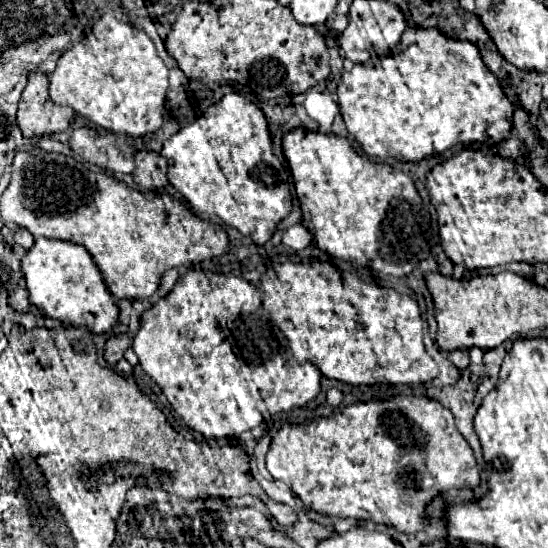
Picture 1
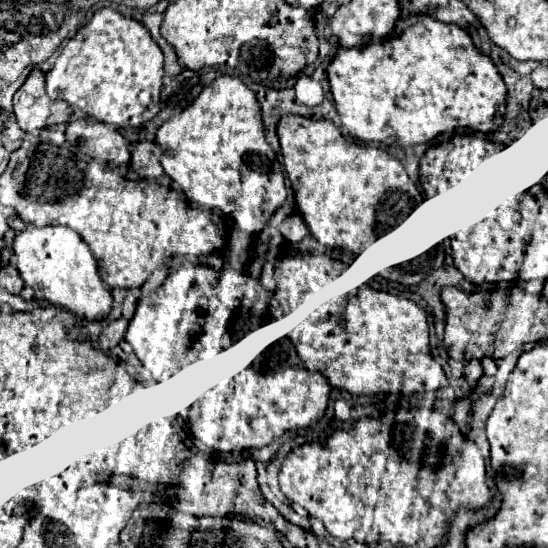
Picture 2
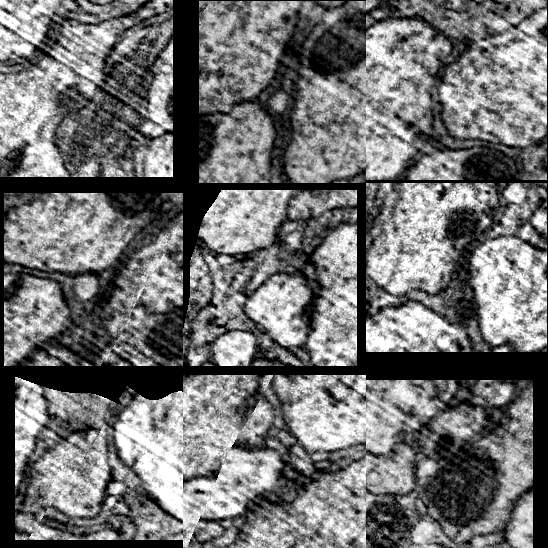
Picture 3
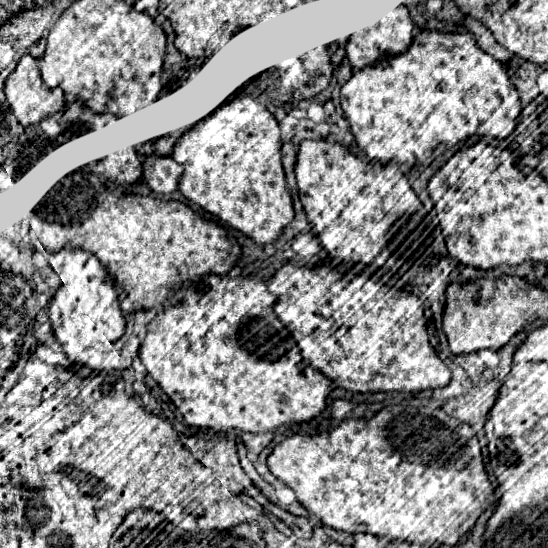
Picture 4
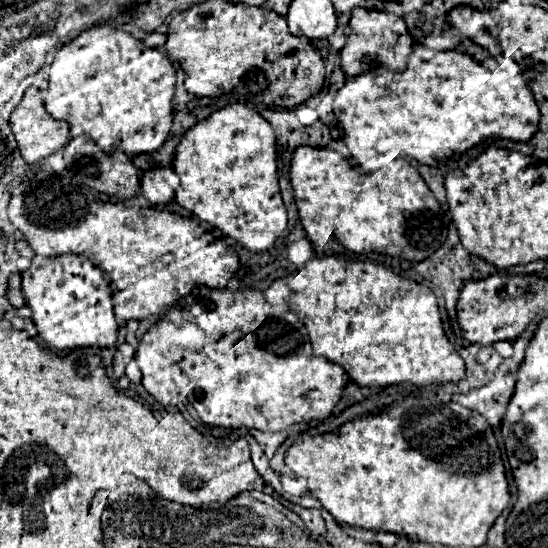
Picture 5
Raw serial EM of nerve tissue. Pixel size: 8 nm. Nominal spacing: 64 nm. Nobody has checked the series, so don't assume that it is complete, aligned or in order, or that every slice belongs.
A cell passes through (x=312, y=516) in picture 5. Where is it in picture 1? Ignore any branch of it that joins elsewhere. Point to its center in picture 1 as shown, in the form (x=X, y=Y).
(x=42, y=445)

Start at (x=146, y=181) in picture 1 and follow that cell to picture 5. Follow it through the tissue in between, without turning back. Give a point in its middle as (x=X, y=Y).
(x=159, y=185)

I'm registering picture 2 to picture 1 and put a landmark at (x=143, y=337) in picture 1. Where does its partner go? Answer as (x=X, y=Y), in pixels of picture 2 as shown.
(x=135, y=324)

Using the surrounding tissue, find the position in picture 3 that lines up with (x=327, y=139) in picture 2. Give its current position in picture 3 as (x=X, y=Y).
(x=23, y=218)

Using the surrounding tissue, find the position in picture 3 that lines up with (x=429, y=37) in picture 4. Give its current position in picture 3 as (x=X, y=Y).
(x=317, y=263)

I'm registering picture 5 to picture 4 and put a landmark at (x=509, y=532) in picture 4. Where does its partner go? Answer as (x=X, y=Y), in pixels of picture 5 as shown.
(x=523, y=531)

